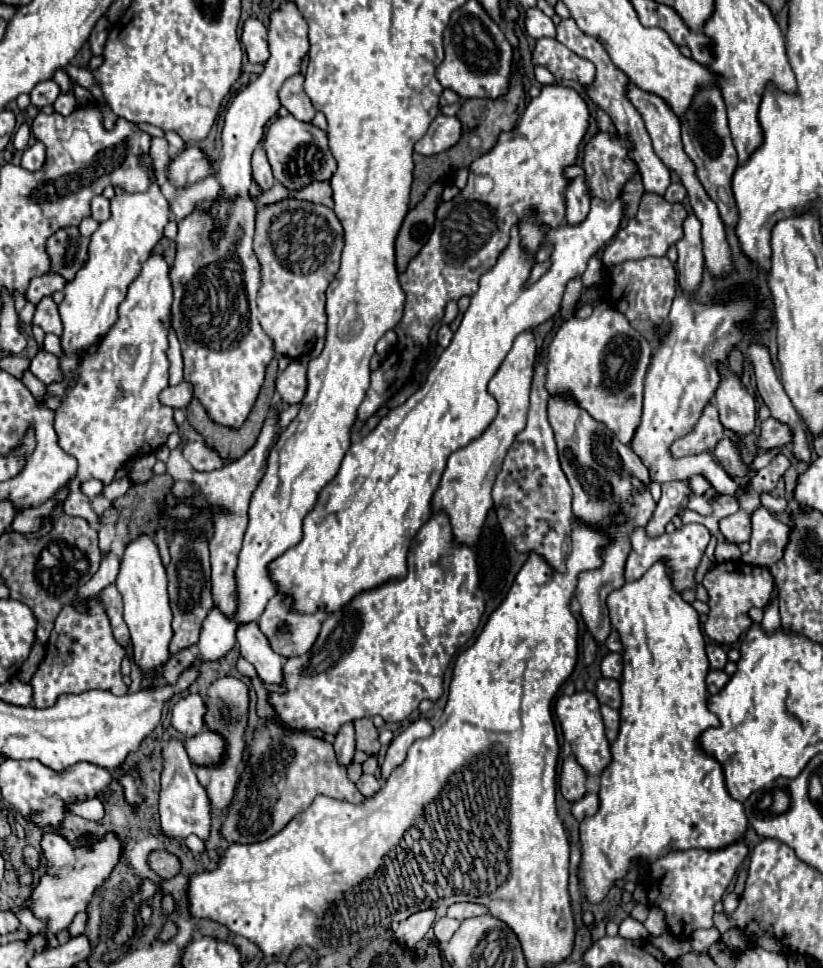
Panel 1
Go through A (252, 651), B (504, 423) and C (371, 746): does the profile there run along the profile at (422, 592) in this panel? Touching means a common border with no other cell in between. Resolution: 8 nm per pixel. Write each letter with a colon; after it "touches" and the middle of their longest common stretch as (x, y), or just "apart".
A: touches (282, 672)
B: touches (452, 529)
C: touches (361, 717)

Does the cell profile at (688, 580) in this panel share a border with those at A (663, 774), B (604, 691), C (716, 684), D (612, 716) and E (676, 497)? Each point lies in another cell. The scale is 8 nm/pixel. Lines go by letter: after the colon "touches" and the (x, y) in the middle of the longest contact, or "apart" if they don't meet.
A: touches (665, 571)
B: apart
C: apart
D: apart
E: touches (652, 536)

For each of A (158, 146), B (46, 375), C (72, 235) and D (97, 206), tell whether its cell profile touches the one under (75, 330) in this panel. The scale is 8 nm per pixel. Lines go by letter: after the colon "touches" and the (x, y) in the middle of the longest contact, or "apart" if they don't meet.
A: touches (155, 170)
B: touches (61, 373)
C: touches (84, 263)
D: touches (109, 212)

